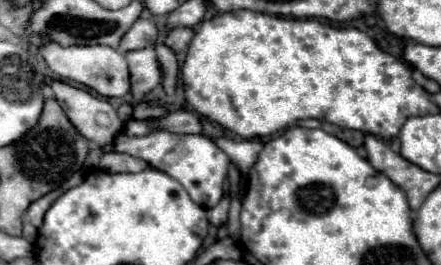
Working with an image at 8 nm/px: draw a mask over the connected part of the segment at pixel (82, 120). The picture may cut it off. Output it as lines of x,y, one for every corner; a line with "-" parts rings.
53,81
51,89
65,115
71,119
71,123
75,123
77,131
97,147
113,143
115,135
121,133
123,121
107,101
63,81

